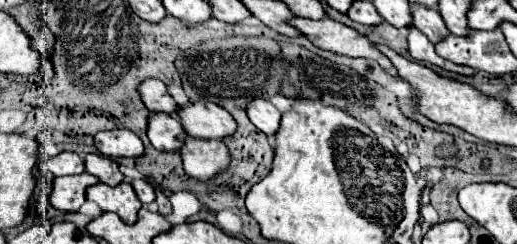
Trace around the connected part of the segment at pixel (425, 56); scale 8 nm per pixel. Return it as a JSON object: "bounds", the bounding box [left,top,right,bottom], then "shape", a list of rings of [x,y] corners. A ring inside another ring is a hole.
{"bounds":[405,26,475,76],"shape":[[[409,26],[409,28],[405,28],[405,30],[409,32],[409,34],[407,34],[407,42],[409,42],[409,54],[413,56],[413,60],[423,62],[423,64],[427,64],[427,66],[439,66],[439,68],[443,68],[443,70],[457,72],[457,74],[465,74],[465,76],[473,76],[473,74],[475,74],[475,70],[469,68],[469,66],[453,64],[453,62],[441,58],[441,56],[435,52],[435,48],[433,48],[433,44],[429,42],[429,38],[427,38],[423,32],[419,32],[417,28]]]}

